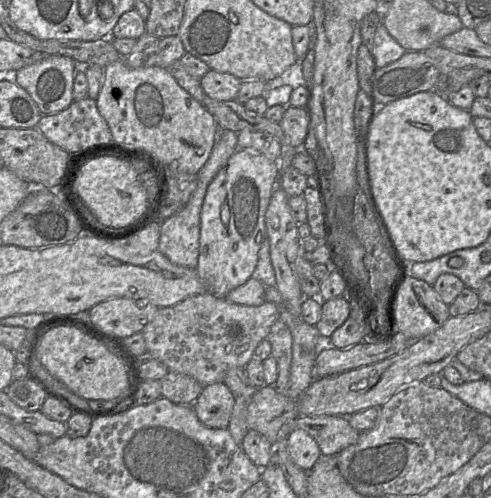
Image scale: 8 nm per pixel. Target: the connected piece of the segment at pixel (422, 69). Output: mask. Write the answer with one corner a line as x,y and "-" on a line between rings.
406,51
401,58
375,70
372,82
372,99
376,107
384,106
419,92
434,90
439,71
424,51

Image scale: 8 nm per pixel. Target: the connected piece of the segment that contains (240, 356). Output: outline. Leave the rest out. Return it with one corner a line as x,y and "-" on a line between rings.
200,293
174,306
159,308
141,333
147,352
161,361
170,372
186,374
204,387
223,382
227,371
233,367
245,367
253,358
256,347
267,338
272,325
279,319
279,314
279,307
273,302
246,306
230,302
226,298
214,297
210,293

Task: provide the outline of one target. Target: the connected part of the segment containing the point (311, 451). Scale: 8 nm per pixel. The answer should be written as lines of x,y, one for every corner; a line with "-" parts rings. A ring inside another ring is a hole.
295,429
288,435
287,449
293,462
306,472
322,455
315,439
303,429

